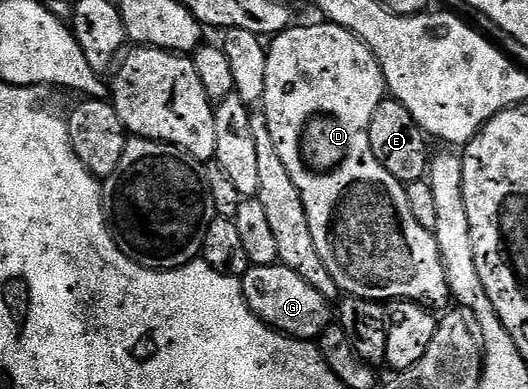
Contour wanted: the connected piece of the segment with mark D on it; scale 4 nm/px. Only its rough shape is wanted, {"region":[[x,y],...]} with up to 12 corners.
{"region":[[339,25],[269,42],[260,102],[347,297],[451,295],[376,163],[380,63]]}

